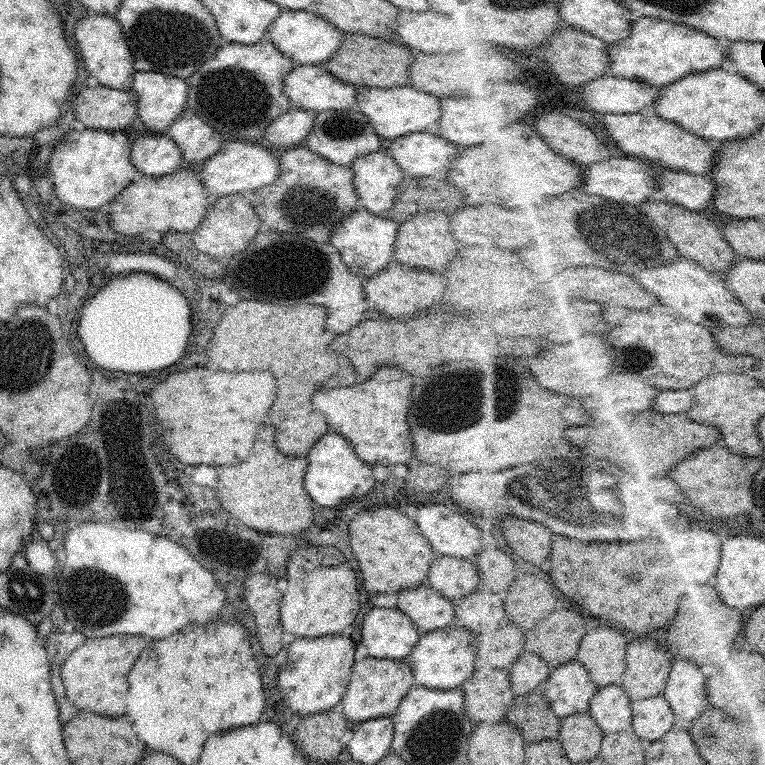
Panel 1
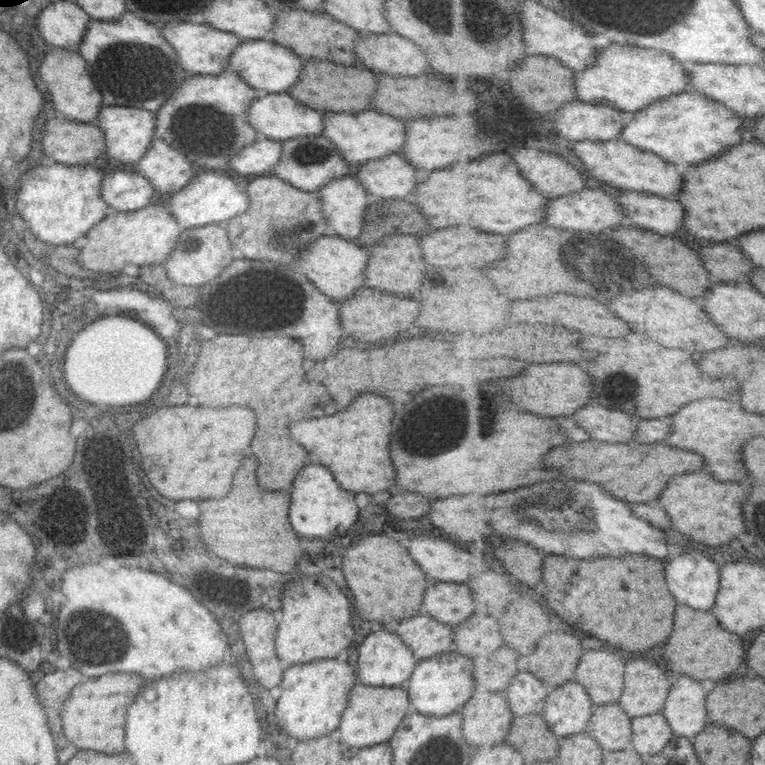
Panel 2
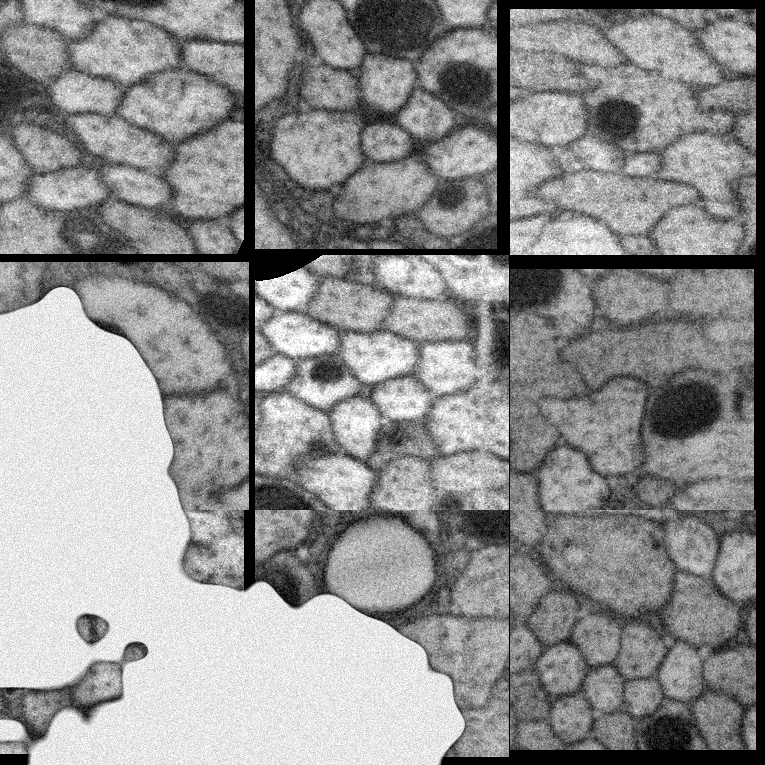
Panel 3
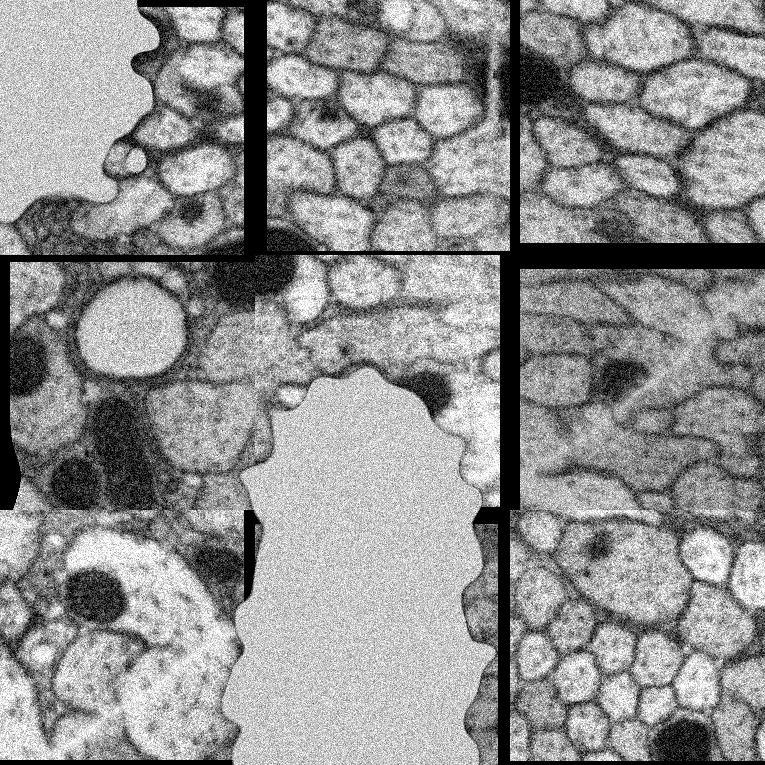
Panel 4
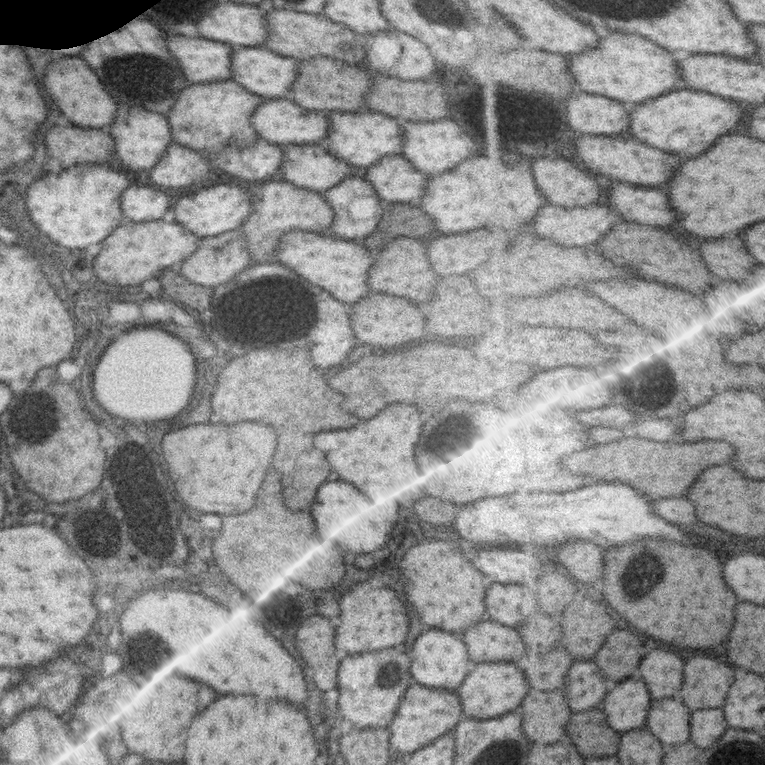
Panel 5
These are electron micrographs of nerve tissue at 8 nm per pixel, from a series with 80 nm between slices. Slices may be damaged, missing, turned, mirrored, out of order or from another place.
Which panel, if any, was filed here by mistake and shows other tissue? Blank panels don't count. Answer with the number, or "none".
none

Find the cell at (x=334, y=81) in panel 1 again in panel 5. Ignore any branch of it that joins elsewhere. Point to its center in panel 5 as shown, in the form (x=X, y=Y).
(x=280, y=123)

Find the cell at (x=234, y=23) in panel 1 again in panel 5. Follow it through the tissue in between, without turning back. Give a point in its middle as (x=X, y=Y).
(x=203, y=61)

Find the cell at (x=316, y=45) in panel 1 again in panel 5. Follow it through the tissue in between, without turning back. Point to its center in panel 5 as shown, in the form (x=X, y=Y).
(x=258, y=70)

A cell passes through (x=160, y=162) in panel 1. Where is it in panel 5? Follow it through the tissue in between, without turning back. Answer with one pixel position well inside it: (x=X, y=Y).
(x=141, y=204)

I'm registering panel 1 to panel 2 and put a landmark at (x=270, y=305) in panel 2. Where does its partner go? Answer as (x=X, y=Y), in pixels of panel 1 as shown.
(x=289, y=275)

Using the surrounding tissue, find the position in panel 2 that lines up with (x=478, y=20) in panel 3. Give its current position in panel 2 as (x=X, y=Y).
(x=210, y=65)

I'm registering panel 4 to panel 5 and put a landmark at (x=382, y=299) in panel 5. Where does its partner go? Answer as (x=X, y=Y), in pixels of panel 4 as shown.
(x=352, y=259)

